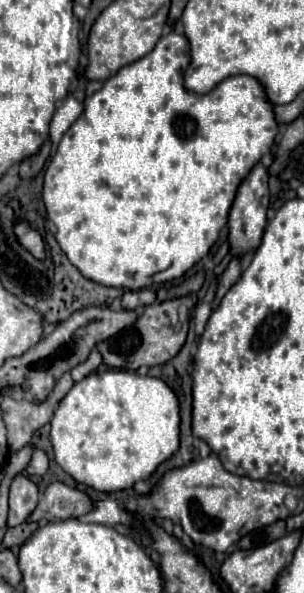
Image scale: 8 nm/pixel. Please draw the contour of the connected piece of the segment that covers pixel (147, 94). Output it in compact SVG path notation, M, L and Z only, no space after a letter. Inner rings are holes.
M167 34L163 36L157 46L153 48L153 52L149 52L145 58L139 58L137 62L123 66L115 76L111 76L105 86L95 92L93 96L89 96L85 100L85 110L83 114L77 118L77 122L63 134L59 148L53 156L53 160L47 166L45 172L45 184L43 184L43 202L47 208L47 218L57 226L57 242L61 246L61 250L67 254L69 262L79 268L79 272L93 280L99 282L103 286L115 286L115 288L127 288L127 290L141 290L145 286L157 284L157 282L167 282L173 278L183 276L193 264L197 264L203 256L207 256L207 252L211 250L211 246L217 242L219 234L217 230L221 230L227 224L227 214L229 208L233 204L237 186L247 178L249 170L261 160L263 154L267 154L275 142L275 136L279 132L279 124L275 120L275 112L273 112L273 104L269 102L263 84L253 78L253 76L231 76L227 80L223 80L213 92L209 92L207 96L199 96L195 92L189 92L183 86L183 72L189 66L189 42L185 36L181 34ZM201 98L207 102L207 106L199 106Z

